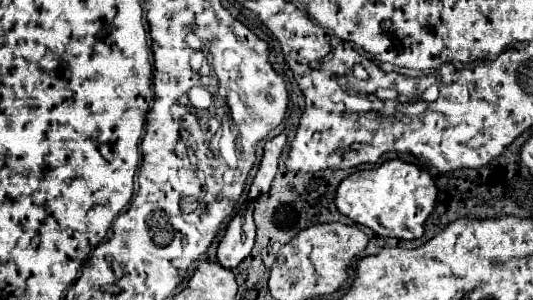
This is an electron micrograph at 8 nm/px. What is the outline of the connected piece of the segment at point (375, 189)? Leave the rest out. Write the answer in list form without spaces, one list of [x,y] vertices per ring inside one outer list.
[[[390,159],[390,161],[384,161],[378,169],[364,169],[364,171],[358,171],[358,173],[352,173],[350,177],[346,177],[336,191],[336,207],[342,215],[350,217],[358,225],[370,227],[374,233],[378,233],[382,237],[418,239],[424,235],[424,223],[436,207],[436,197],[438,197],[438,187],[428,171],[424,171],[412,163],[400,161],[400,159]]]

